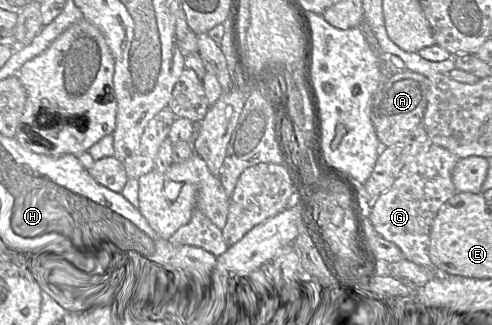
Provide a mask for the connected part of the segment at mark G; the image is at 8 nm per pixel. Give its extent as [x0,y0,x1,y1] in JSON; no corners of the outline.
[369,144,458,269]

